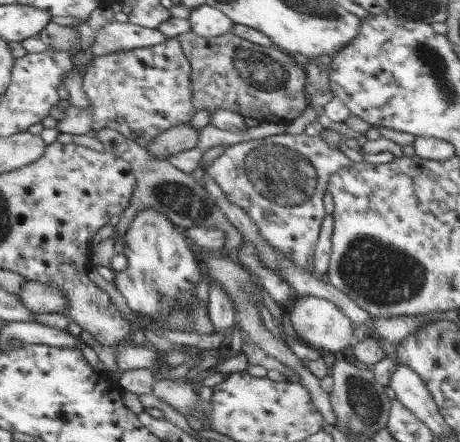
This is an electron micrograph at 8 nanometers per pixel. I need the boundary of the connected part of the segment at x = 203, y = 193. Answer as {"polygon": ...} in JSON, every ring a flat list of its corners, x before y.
{"polygon":[[116,127,101,128,96,133,96,137,103,143,105,152,112,153,130,163,136,179,136,186,134,187,129,205,120,214,121,218,115,228,115,237,105,239,98,245,93,245,90,253,92,267,97,265,109,267,111,258,116,255,113,245,115,245,119,237,125,236,125,232,130,227,132,219,135,219,136,213,148,207,154,209,154,211,164,213,173,224,176,223,177,227,181,227,181,230,190,227,215,227,215,229,225,231,225,243,220,254,225,256,237,255,238,247,244,243,243,237,231,225,231,222,219,207,215,205,215,202,210,199,205,184,197,183,192,174,173,167,167,159,159,159,151,155,143,146,135,143,135,141,131,141,130,136,117,131]]}

